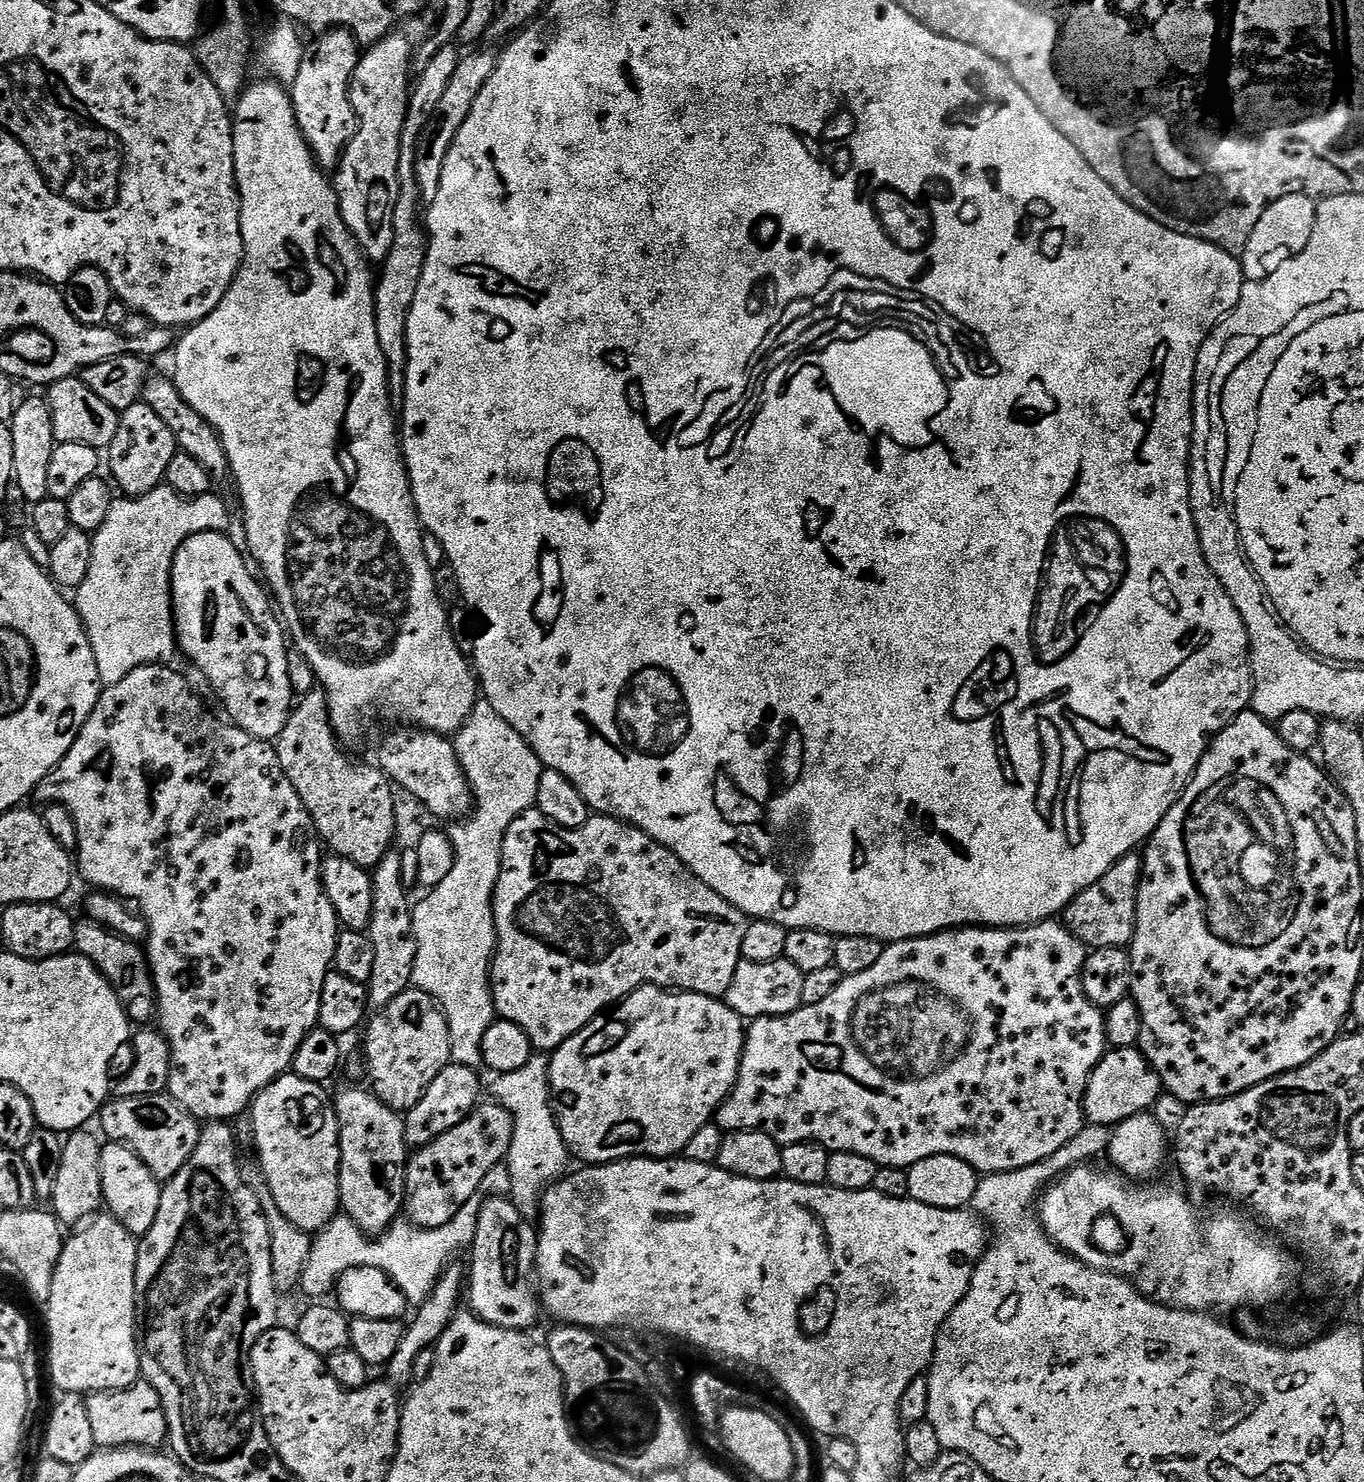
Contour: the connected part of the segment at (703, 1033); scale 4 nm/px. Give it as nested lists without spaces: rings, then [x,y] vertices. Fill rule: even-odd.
[[[645,984],[637,992],[631,992],[625,1000],[615,1005],[611,1010],[592,1020],[578,1034],[570,1037],[562,1047],[551,1053],[548,1061],[550,1070],[550,1086],[552,1099],[556,1109],[556,1119],[560,1122],[560,1133],[566,1142],[569,1153],[576,1156],[588,1166],[598,1164],[612,1164],[615,1160],[631,1160],[633,1158],[647,1158],[649,1160],[667,1160],[681,1155],[686,1146],[702,1130],[702,1126],[713,1123],[715,1114],[734,1090],[738,1082],[738,1072],[744,1053],[744,1037],[746,1035],[746,1021],[739,1016],[723,999],[697,992],[682,992],[665,990],[654,984]]]

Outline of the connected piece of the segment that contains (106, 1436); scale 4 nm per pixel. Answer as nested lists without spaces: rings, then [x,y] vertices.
[[[137,1382],[121,1392],[97,1392],[87,1397],[86,1403],[97,1449],[133,1447],[156,1450],[161,1447],[160,1443],[163,1445],[167,1441],[168,1423],[166,1414],[162,1410],[162,1398],[158,1398],[158,1390],[154,1390],[154,1386],[150,1386],[147,1382]]]

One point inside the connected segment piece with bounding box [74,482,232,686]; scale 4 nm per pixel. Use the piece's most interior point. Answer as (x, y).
(125, 604)

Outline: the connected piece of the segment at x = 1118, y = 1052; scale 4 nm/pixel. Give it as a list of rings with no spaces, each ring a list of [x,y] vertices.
[[[1139,1047],[1112,1048],[1104,1057],[1092,1076],[1088,1079],[1084,1095],[1084,1118],[1090,1124],[1115,1126],[1135,1116],[1151,1111],[1163,1093],[1161,1078],[1150,1066]]]

